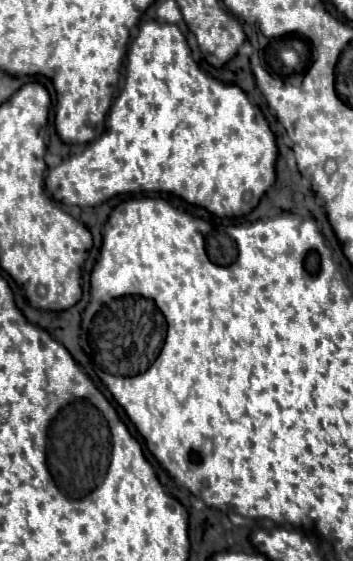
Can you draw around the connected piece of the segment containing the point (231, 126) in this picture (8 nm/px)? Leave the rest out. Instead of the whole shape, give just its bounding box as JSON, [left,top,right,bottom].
[47,20,277,218]

